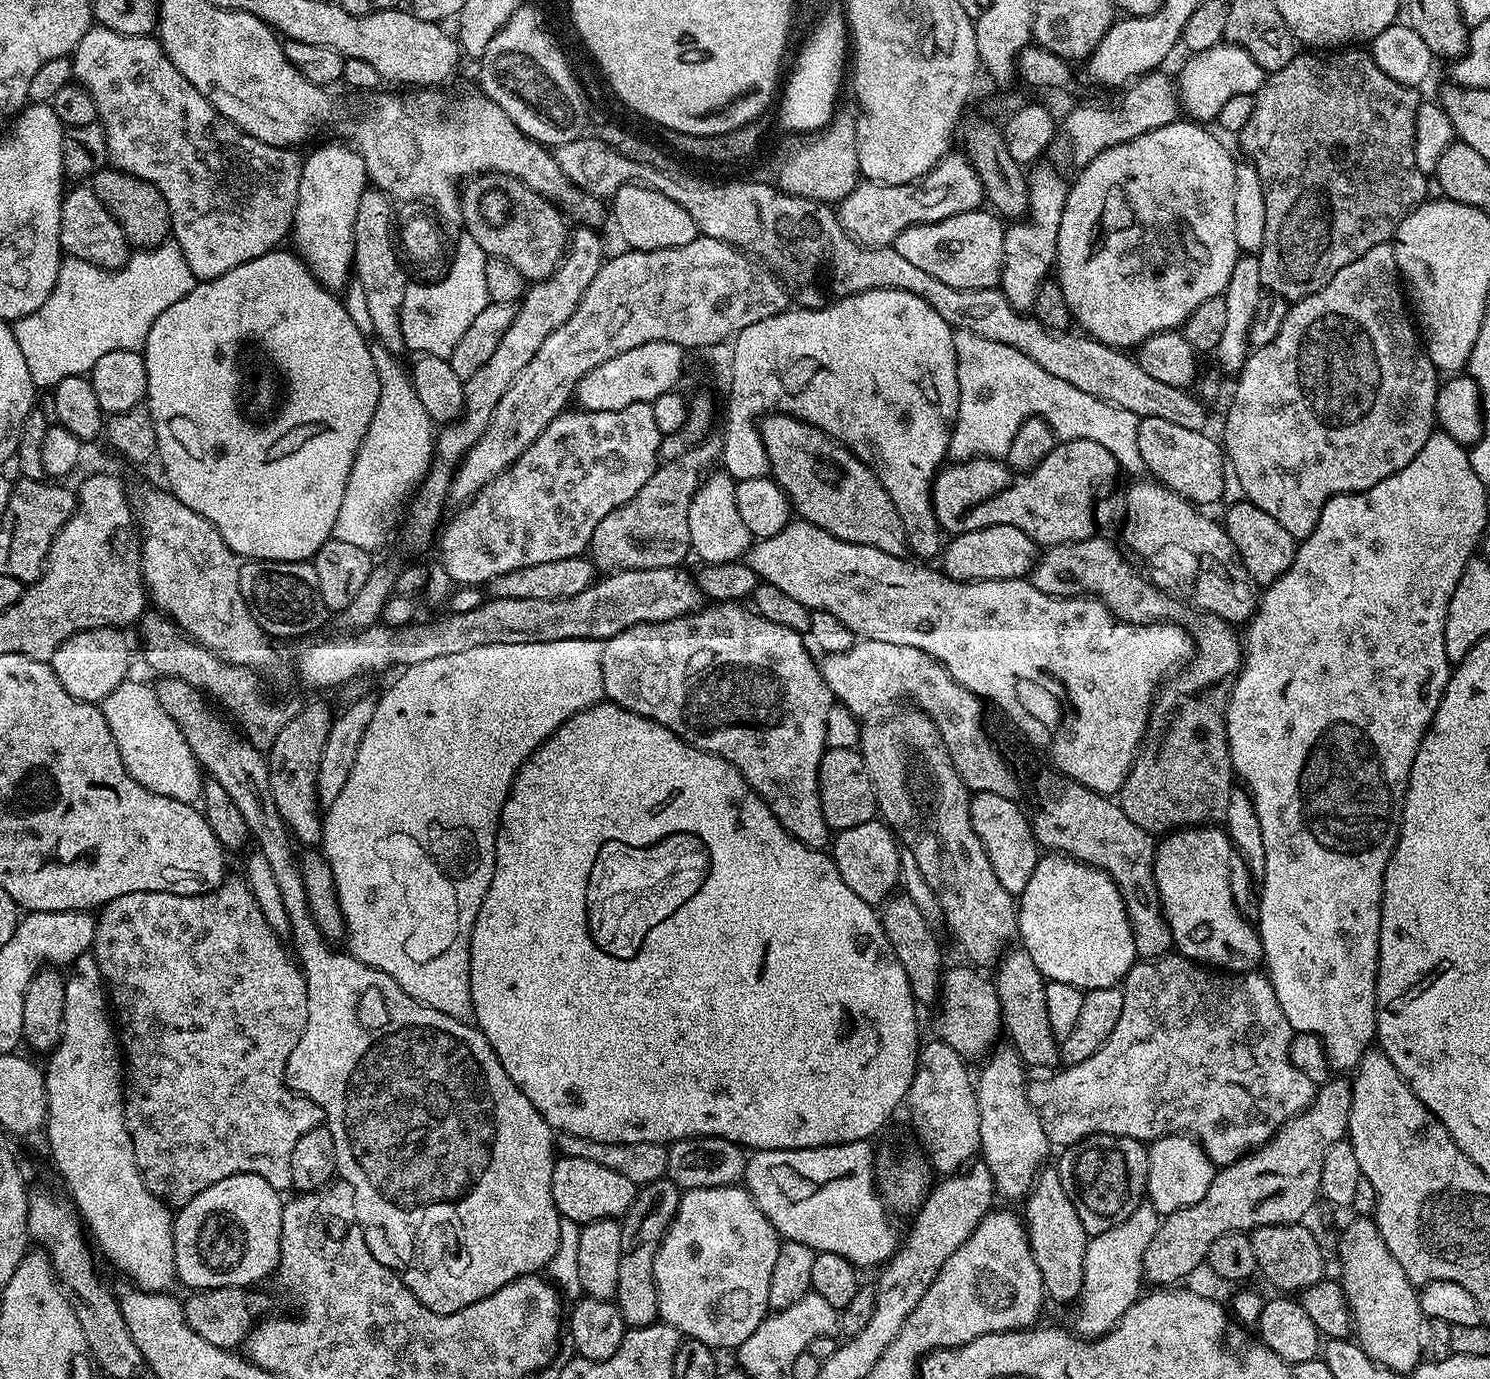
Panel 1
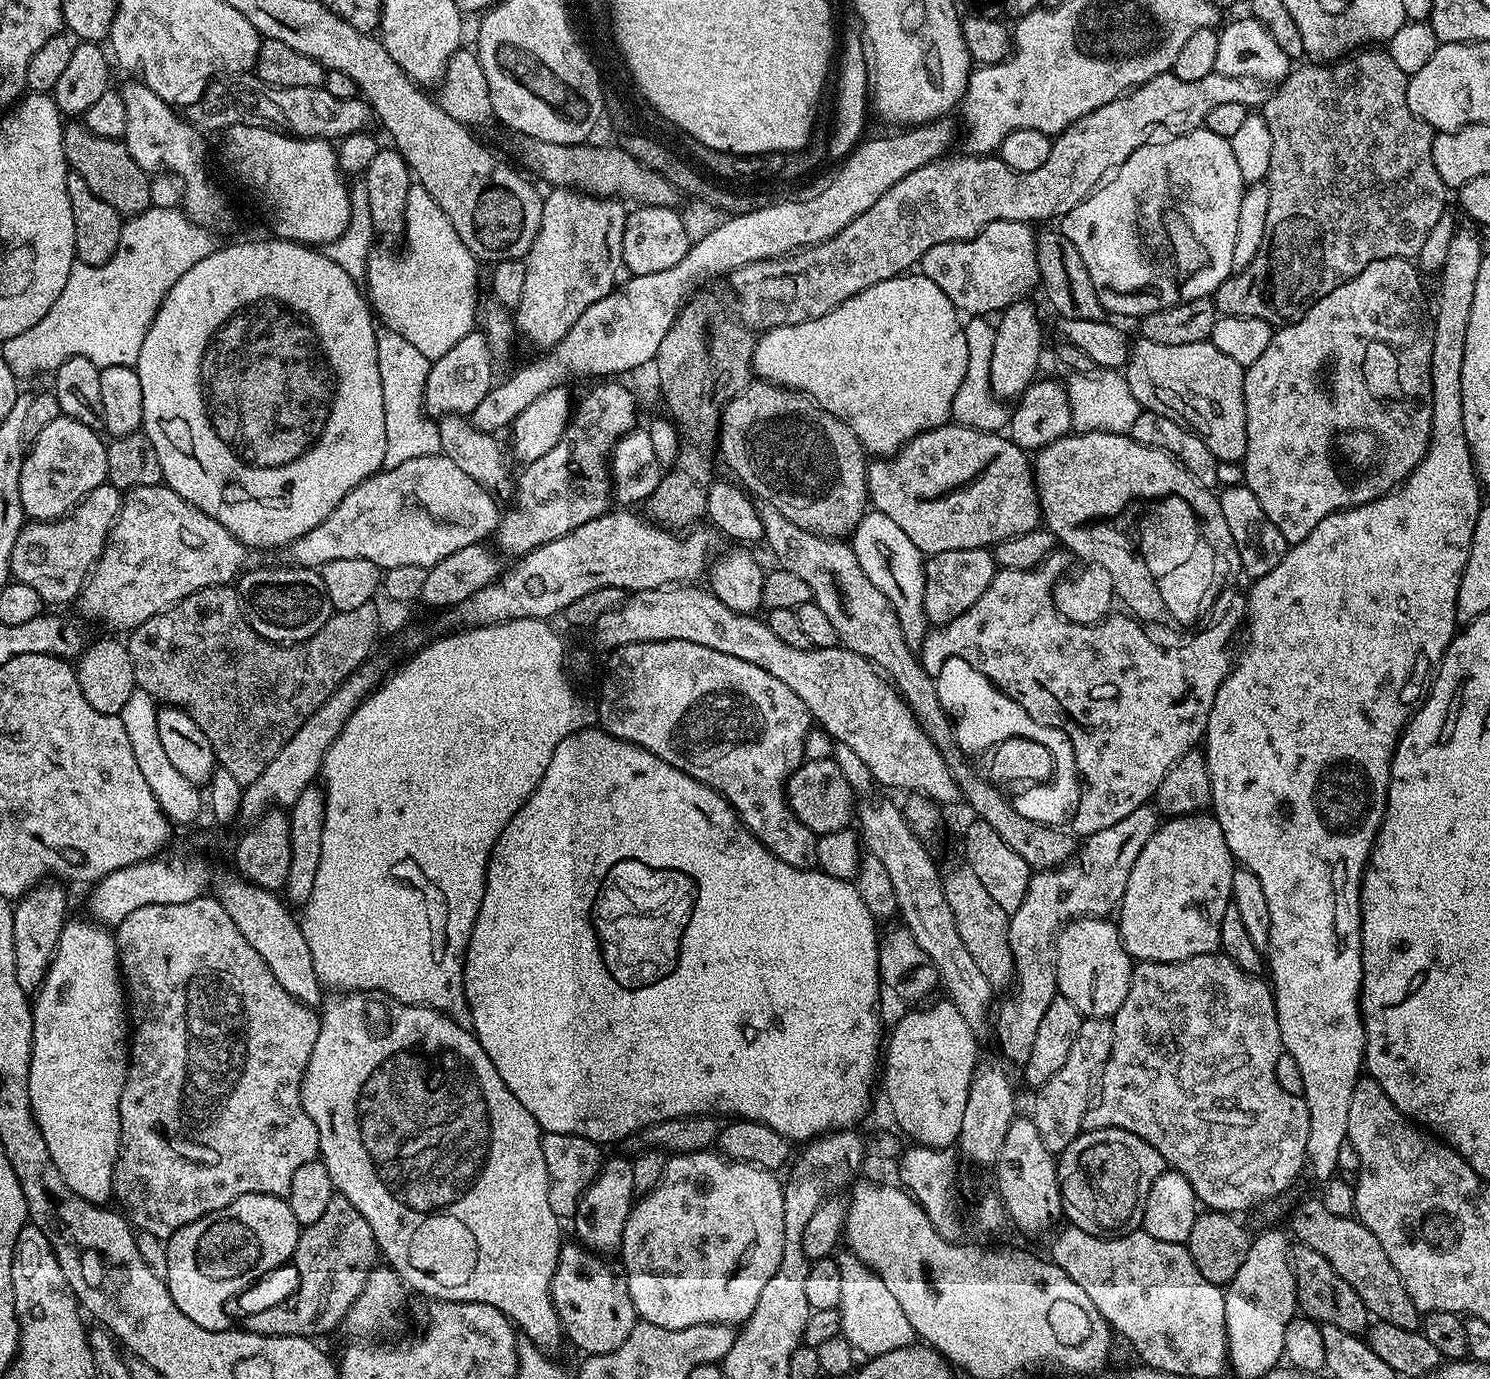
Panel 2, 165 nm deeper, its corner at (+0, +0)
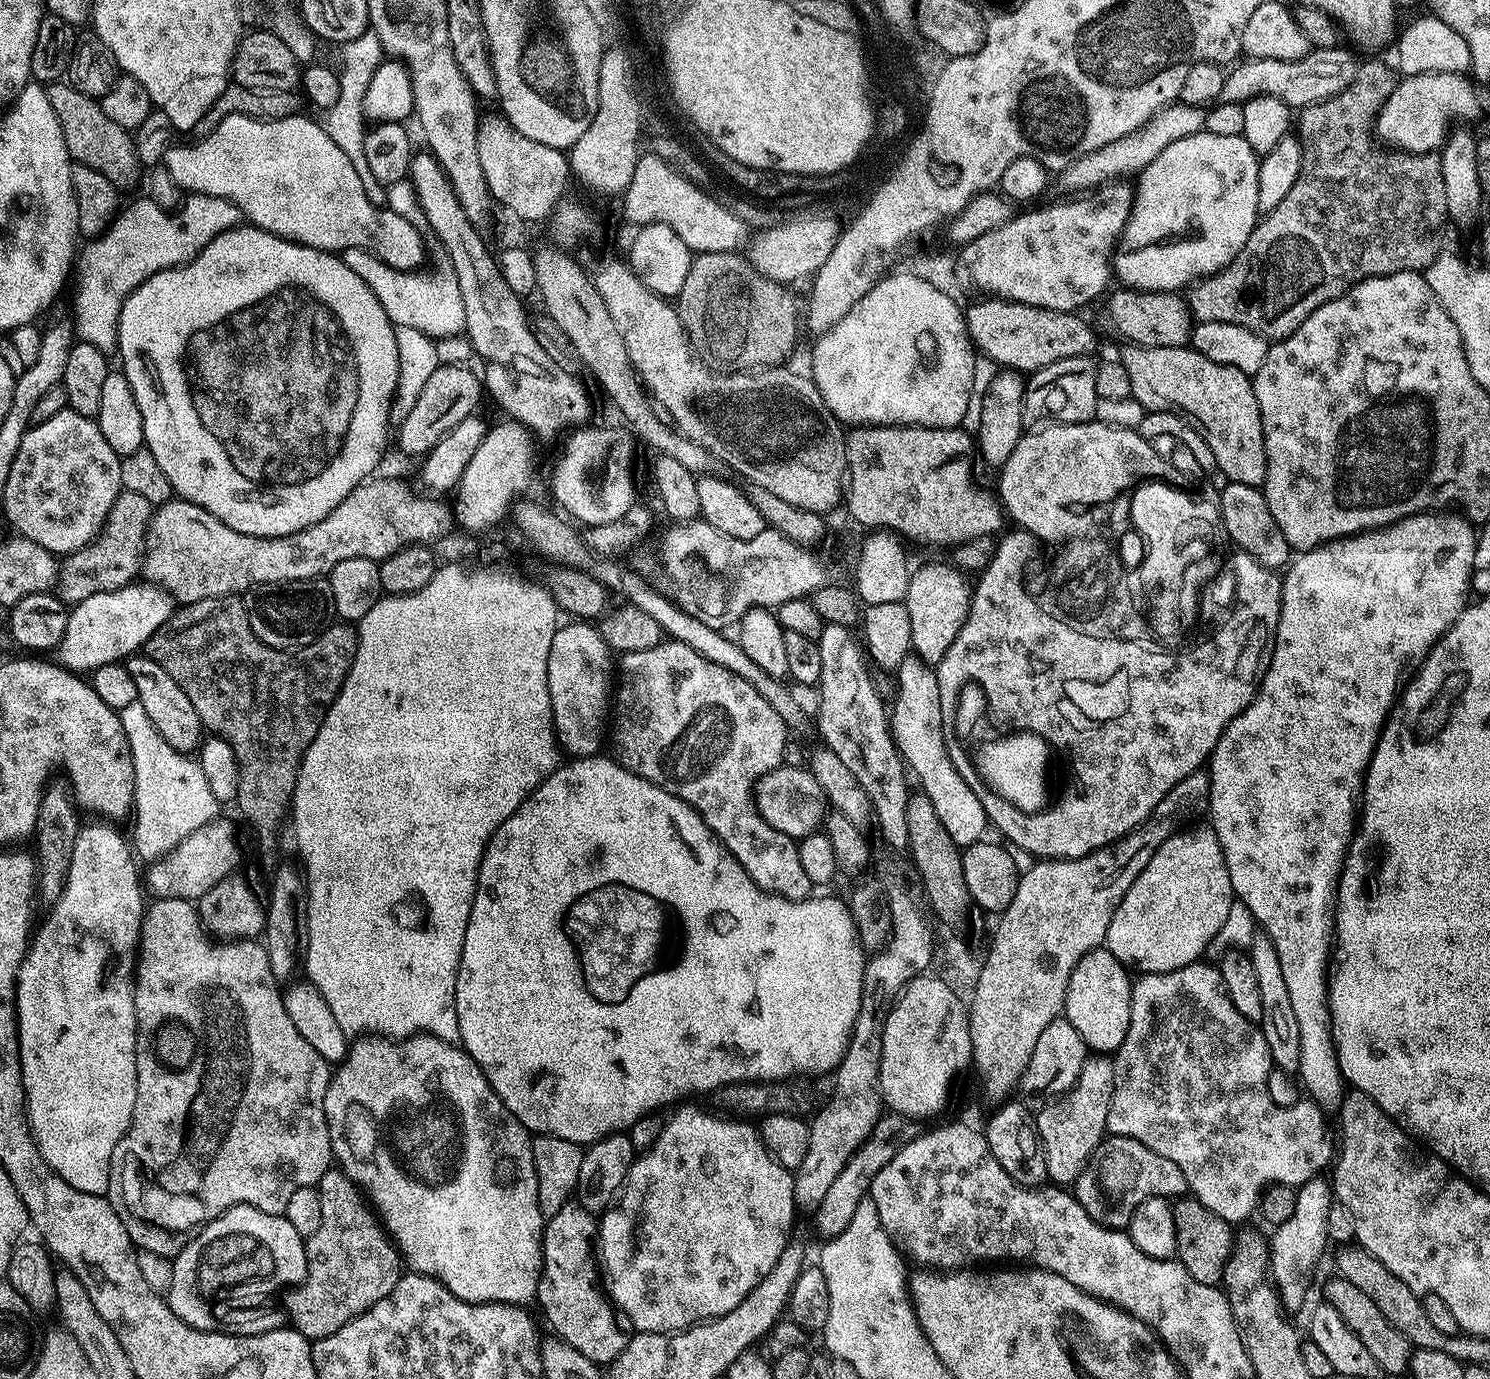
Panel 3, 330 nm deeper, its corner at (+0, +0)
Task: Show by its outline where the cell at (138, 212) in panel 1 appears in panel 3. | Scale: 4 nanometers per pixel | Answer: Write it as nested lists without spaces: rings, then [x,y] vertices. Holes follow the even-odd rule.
[[[52,82],[47,89],[50,106],[54,106],[54,114],[58,114],[58,122],[62,126],[62,138],[69,157],[75,163],[90,166],[92,170],[98,170],[98,174],[110,178],[117,190],[134,187],[140,180],[142,165],[136,153],[133,133],[113,122],[102,110],[97,97],[82,94],[82,90],[72,83]]]

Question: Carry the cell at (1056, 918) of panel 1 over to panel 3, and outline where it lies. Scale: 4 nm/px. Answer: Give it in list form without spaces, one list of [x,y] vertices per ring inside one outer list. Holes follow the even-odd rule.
[[[1104,946],[1083,956],[1078,966],[1074,966],[1074,974],[1070,974],[1063,1015],[1074,1026],[1074,1030],[1082,1034],[1084,1045],[1093,1053],[1116,1053],[1126,1038],[1126,1030],[1130,1030],[1133,981],[1128,980],[1128,976],[1129,969]]]

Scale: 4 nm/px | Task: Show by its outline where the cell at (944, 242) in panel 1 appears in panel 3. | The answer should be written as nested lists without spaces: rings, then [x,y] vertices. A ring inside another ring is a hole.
[[[1117,178],[1077,196],[1080,196],[1077,200],[1068,200],[1065,204],[1048,204],[1045,208],[1033,207],[1031,210],[1021,211],[1024,212],[1021,216],[1013,215],[1002,226],[963,245],[958,252],[958,264],[966,280],[968,275],[969,282],[980,294],[1059,312],[1076,312],[1095,296],[1103,297],[1108,279],[1111,281],[1114,276],[1114,253],[1124,228],[1128,225],[1134,188],[1131,183]]]

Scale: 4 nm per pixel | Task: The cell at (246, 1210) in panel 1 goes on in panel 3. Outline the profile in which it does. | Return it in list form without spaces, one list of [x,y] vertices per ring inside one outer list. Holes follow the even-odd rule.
[[[245,1204],[234,1206],[200,1229],[171,1261],[172,1289],[166,1292],[168,1305],[182,1322],[204,1332],[218,1332],[225,1325],[234,1336],[253,1336],[262,1329],[267,1330],[274,1324],[268,1316],[262,1317],[260,1324],[251,1324],[248,1320],[241,1324],[236,1320],[224,1324],[228,1320],[227,1314],[216,1311],[223,1304],[252,1308],[291,1284],[303,1284],[308,1273],[305,1243],[305,1237],[290,1226],[284,1215],[266,1214]]]

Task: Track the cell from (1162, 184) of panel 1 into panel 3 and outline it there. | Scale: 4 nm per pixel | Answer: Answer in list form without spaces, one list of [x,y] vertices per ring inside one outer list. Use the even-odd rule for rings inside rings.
[[[1201,130],[1178,142],[1170,142],[1170,146],[1166,146],[1166,150],[1162,150],[1162,154],[1158,154],[1158,158],[1154,158],[1154,162],[1150,162],[1150,166],[1146,166],[1144,171],[1139,173],[1140,186],[1138,184],[1135,187],[1132,212],[1128,215],[1128,225],[1125,226],[1124,233],[1118,242],[1114,258],[1115,279],[1117,281],[1120,279],[1119,283],[1125,288],[1138,288],[1142,292],[1176,292],[1180,290],[1180,287],[1183,289],[1203,277],[1214,275],[1221,268],[1225,268],[1240,253],[1248,233],[1256,227],[1260,212],[1258,206],[1259,169],[1260,156],[1252,149],[1250,142],[1246,142],[1244,135],[1222,138],[1218,134],[1210,134]]]

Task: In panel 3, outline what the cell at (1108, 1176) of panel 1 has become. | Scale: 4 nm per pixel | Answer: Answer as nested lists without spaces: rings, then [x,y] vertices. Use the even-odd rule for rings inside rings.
[[[1109,1135],[1098,1145],[1074,1185],[1076,1201],[1086,1210],[1086,1214],[1090,1214],[1094,1222],[1117,1230],[1127,1229],[1134,1210],[1138,1210],[1146,1198],[1180,1198],[1187,1192],[1186,1174],[1182,1174],[1170,1158],[1154,1154],[1150,1146],[1142,1146],[1142,1142],[1134,1138],[1114,1135]]]

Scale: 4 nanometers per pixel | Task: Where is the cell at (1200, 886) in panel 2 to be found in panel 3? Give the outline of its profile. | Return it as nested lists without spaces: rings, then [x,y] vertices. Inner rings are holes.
[[[1185,827],[1158,846],[1110,918],[1106,947],[1133,973],[1169,972],[1197,963],[1230,914],[1234,893],[1222,846],[1211,827],[1196,827]]]

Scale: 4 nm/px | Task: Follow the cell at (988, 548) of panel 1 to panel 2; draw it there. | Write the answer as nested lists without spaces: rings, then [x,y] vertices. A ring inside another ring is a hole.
[[[986,548],[946,550],[942,554],[929,555],[924,562],[924,614],[928,618],[929,625],[943,626],[954,622],[954,618],[966,614],[966,610],[970,606],[974,606],[974,602],[978,602],[978,598],[982,598],[986,586],[990,586],[997,571],[996,560],[991,551]]]

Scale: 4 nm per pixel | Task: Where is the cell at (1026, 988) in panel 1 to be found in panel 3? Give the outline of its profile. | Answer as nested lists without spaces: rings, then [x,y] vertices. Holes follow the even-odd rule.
[[[916,790],[906,802],[906,830],[908,831],[907,855],[916,863],[916,872],[920,875],[919,887],[926,897],[926,904],[933,913],[937,912],[944,920],[952,920],[970,908],[970,897],[966,890],[966,878],[962,878],[962,848],[956,844],[950,834],[942,827],[938,813],[926,794]]]

